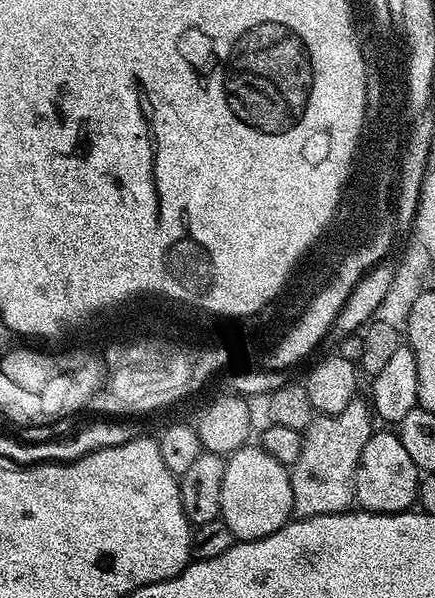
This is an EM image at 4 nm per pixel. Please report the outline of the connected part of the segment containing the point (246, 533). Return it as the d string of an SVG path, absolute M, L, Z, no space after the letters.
M247 443L226 457L224 487L220 487L220 520L232 527L238 541L258 541L280 531L294 513L290 470L261 444Z

